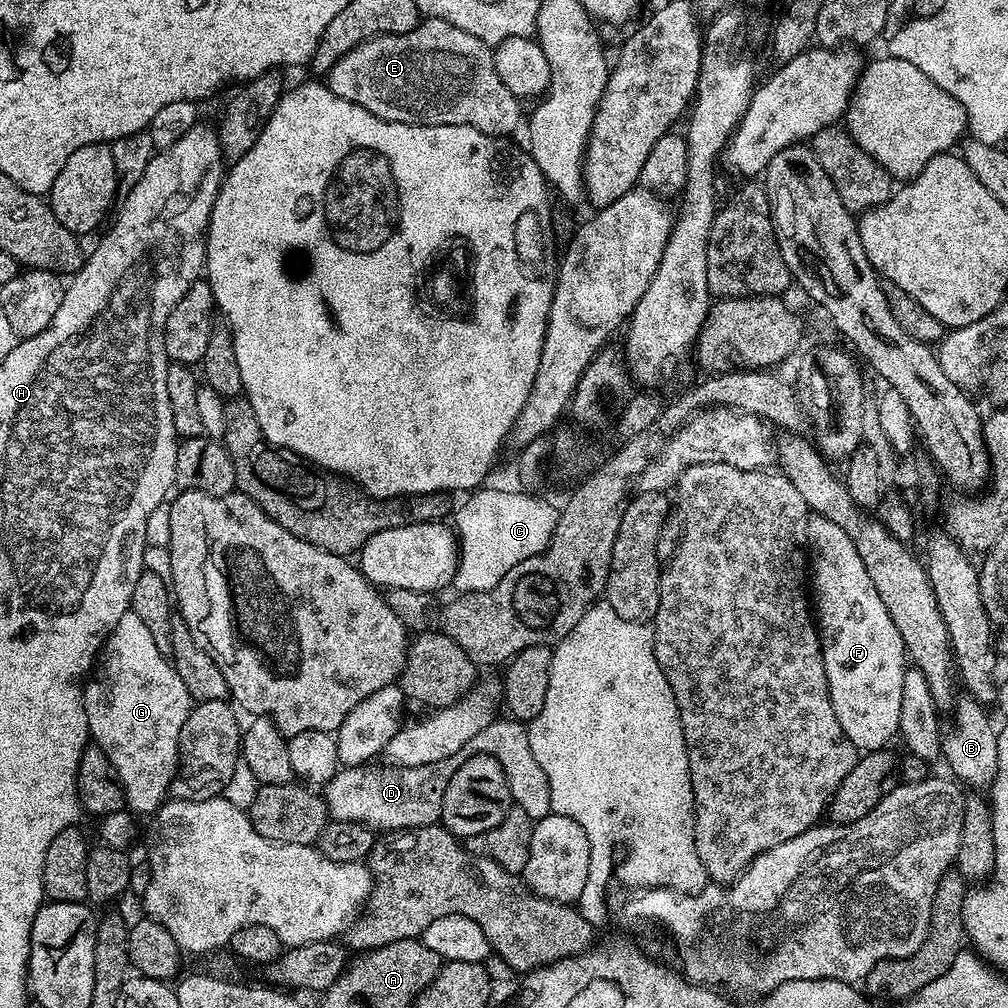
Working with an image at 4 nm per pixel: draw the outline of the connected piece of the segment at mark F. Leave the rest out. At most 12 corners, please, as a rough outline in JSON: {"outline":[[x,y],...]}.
{"outline":[[809,515],[830,702],[852,745],[900,729],[902,634],[850,534]]}

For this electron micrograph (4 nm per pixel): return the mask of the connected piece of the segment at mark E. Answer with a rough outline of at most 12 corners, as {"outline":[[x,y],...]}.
{"outline":[[424,18],[363,40],[326,83],[383,120],[508,138],[493,49]]}

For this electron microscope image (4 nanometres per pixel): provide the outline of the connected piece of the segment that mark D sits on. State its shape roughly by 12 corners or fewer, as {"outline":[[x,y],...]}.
{"outline":[[493,720],[430,766],[341,767],[322,788],[329,817],[388,834],[437,823],[466,758],[504,767],[534,822],[550,782],[527,727]]}

